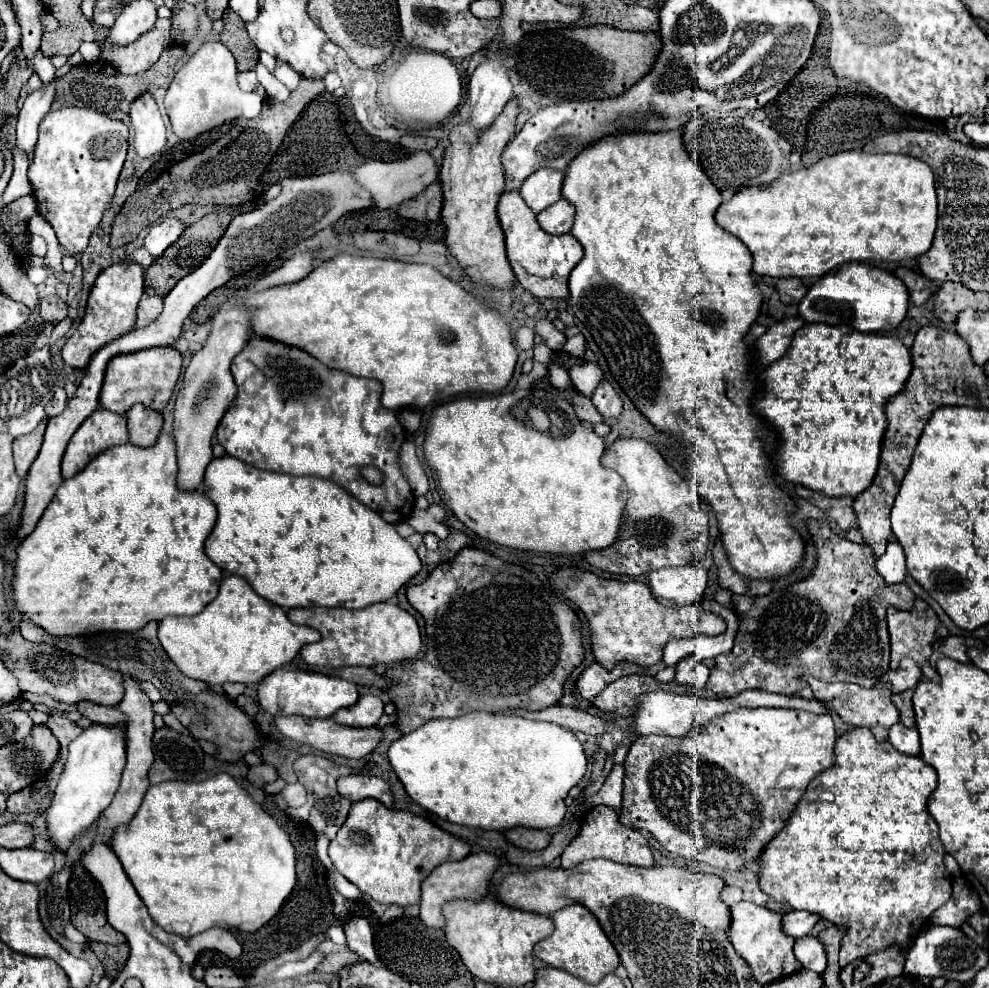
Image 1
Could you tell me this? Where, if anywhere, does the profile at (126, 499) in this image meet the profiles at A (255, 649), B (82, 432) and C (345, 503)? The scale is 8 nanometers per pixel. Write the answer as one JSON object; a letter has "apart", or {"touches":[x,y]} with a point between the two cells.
{"A":{"touches":[202,608]},"B":{"touches":[94,457]},"C":{"touches":[210,531]}}

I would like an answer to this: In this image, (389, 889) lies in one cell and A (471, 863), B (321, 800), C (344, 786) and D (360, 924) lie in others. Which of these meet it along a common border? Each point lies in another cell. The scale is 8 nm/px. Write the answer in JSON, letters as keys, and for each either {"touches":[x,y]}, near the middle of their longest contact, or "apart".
{"A":{"touches":[432,871]},"B":{"touches":[343,823]},"C":{"touches":[374,799]},"D":"apart"}

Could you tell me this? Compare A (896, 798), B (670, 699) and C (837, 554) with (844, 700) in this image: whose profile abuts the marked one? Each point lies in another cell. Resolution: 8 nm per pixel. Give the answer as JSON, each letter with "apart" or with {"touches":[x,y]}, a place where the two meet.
{"A":{"touches":[871,732]},"B":{"touches":[825,702]},"C":{"touches":[852,683]}}

